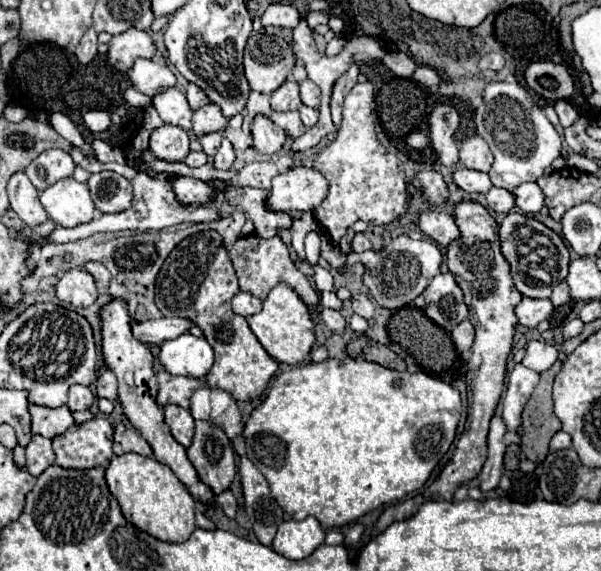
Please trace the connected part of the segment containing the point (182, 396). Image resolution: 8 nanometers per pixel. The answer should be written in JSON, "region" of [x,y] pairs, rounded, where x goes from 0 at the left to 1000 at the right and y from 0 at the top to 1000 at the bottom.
{"region":[[[278,648],[261,651],[265,665],[265,690],[261,690],[261,708],[278,711],[278,708],[295,708],[301,715],[314,715],[314,697],[318,690],[341,676],[341,669],[328,662],[308,662],[308,658],[288,658]]]}

